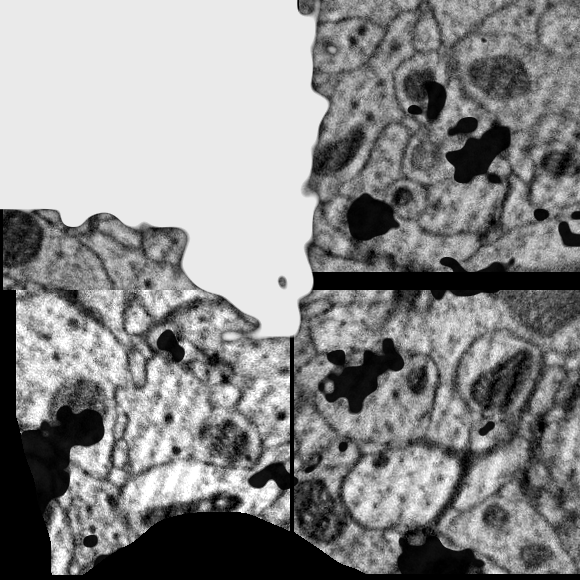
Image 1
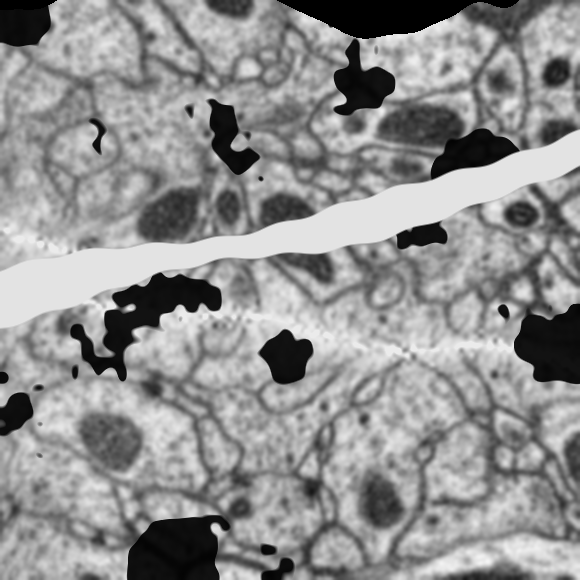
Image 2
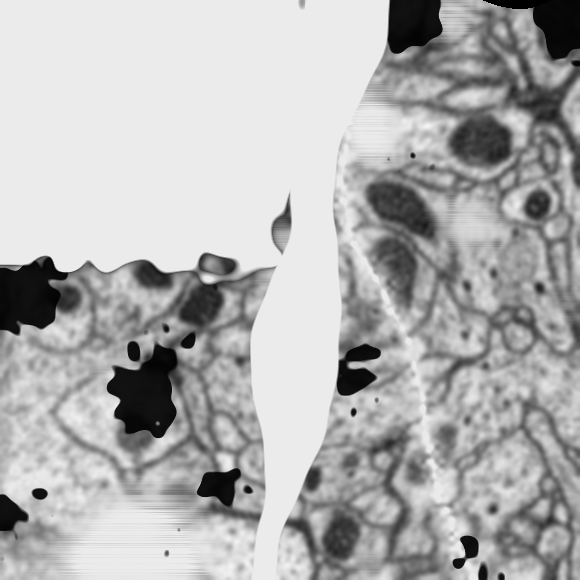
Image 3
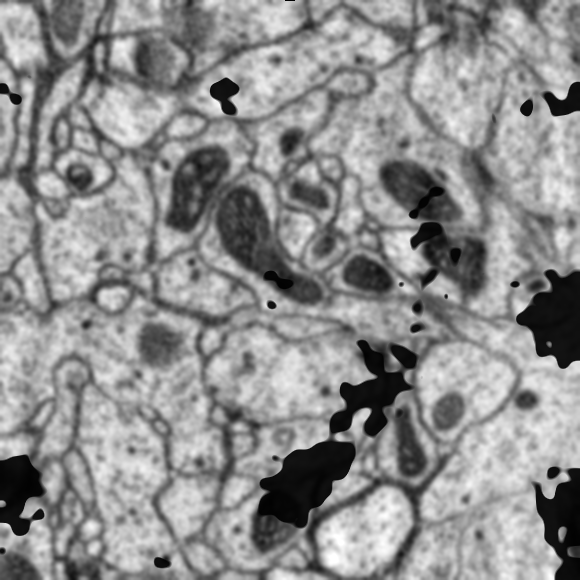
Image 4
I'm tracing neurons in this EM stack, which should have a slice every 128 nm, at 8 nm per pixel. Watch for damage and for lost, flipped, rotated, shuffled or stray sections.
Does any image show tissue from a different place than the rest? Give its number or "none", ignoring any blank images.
none

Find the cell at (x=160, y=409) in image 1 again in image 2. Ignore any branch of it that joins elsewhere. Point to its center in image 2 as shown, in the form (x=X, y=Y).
(x=525, y=503)

